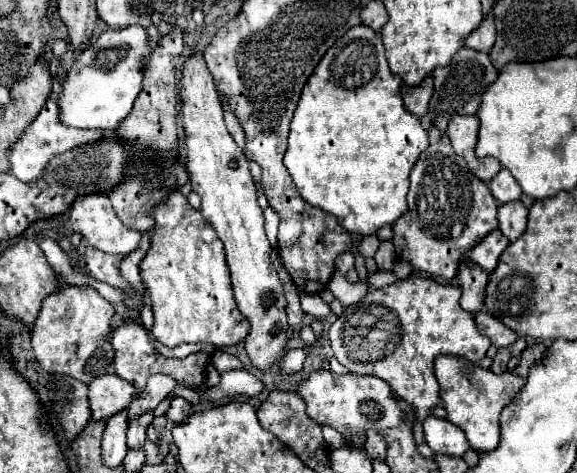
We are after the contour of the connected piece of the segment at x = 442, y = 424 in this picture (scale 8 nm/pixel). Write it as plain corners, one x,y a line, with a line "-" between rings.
427,417
423,421
423,435
425,443
441,455
451,455
451,457
463,457
465,451
469,449
469,443
465,441
465,433
457,429
451,421
447,419
437,419
437,417

